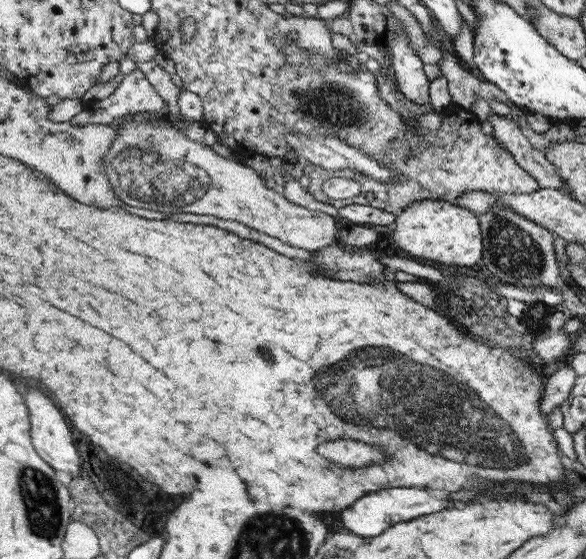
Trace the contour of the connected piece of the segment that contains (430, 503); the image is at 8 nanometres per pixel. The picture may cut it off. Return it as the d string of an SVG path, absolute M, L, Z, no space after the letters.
M390 488L390 490L382 490L382 492L374 492L362 500L358 500L358 504L354 504L352 508L348 508L344 512L344 528L347 531L358 533L363 537L378 536L384 534L392 524L404 522L404 520L414 520L426 514L434 514L440 512L444 508L450 508L452 500L450 498L438 498L434 490L420 490L420 488Z

